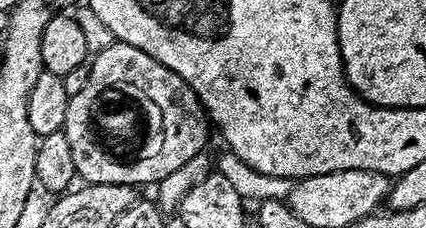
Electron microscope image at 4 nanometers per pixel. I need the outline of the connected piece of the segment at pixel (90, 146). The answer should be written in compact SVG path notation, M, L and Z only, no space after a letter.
M115 42L107 46L107 50L96 53L89 64L91 78L87 78L87 86L79 90L79 94L69 97L67 106L67 118L63 131L67 134L67 142L71 142L71 154L75 162L77 176L85 184L141 184L156 185L167 174L175 171L175 160L169 158L149 158L147 162L137 162L129 166L119 166L117 162L111 162L103 152L101 140L95 136L91 124L87 122L89 106L97 98L105 98L107 92L194 92L193 87L179 74L175 74L167 66L160 64L151 54L139 50L130 44Z

